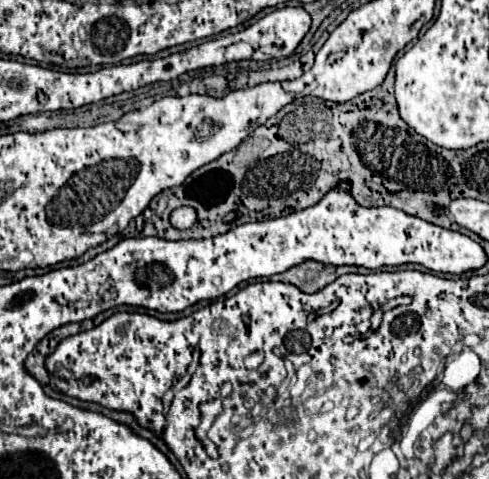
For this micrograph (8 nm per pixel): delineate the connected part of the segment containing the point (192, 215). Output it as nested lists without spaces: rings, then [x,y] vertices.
[[[179,207],[171,213],[169,221],[175,229],[189,229],[197,221],[197,213],[193,211],[193,207]]]

